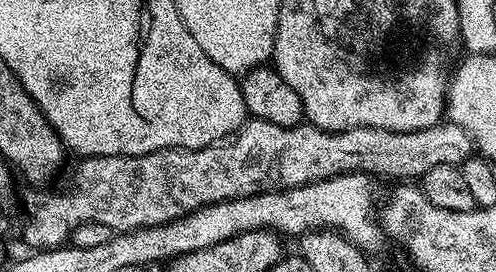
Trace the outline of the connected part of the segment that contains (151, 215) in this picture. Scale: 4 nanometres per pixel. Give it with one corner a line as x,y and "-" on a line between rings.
247,119
246,123
234,133
233,136
218,141
217,144
209,144
203,148
162,148
158,152
149,152
143,156
87,156
79,159
78,165
74,168
74,173
70,176
70,181
67,182
66,188
62,188
59,192
46,192
50,190
30,190
26,196
26,221
22,224
22,236
26,239
27,249
30,250
45,250
48,248
61,248
73,237
74,231
82,224
99,224
100,226
108,226
111,233
117,234
120,232
134,232
137,228
151,228
152,226
160,226
167,224
173,220
179,220
182,216
192,214
201,208
207,208
218,202
228,202
238,198
248,198
256,194
264,194
265,192
279,192
280,190
288,190
295,188
301,184
311,184
317,180
327,180
328,178
336,178
343,176
349,172
365,172
367,174
378,176
402,176
398,178
421,178
424,174
428,174
428,170
432,170
432,166
444,166
445,164
456,164
461,166
463,162
470,159
475,151
475,146
470,140
468,133
460,126
449,122
439,122
433,124
431,128
424,130
412,130
411,132
393,132
392,130
376,130
375,128
353,128
352,130
344,130
343,132
325,132
316,127
316,125
303,122
297,124
294,128
285,128
284,126
276,126
272,122
264,122
263,120

